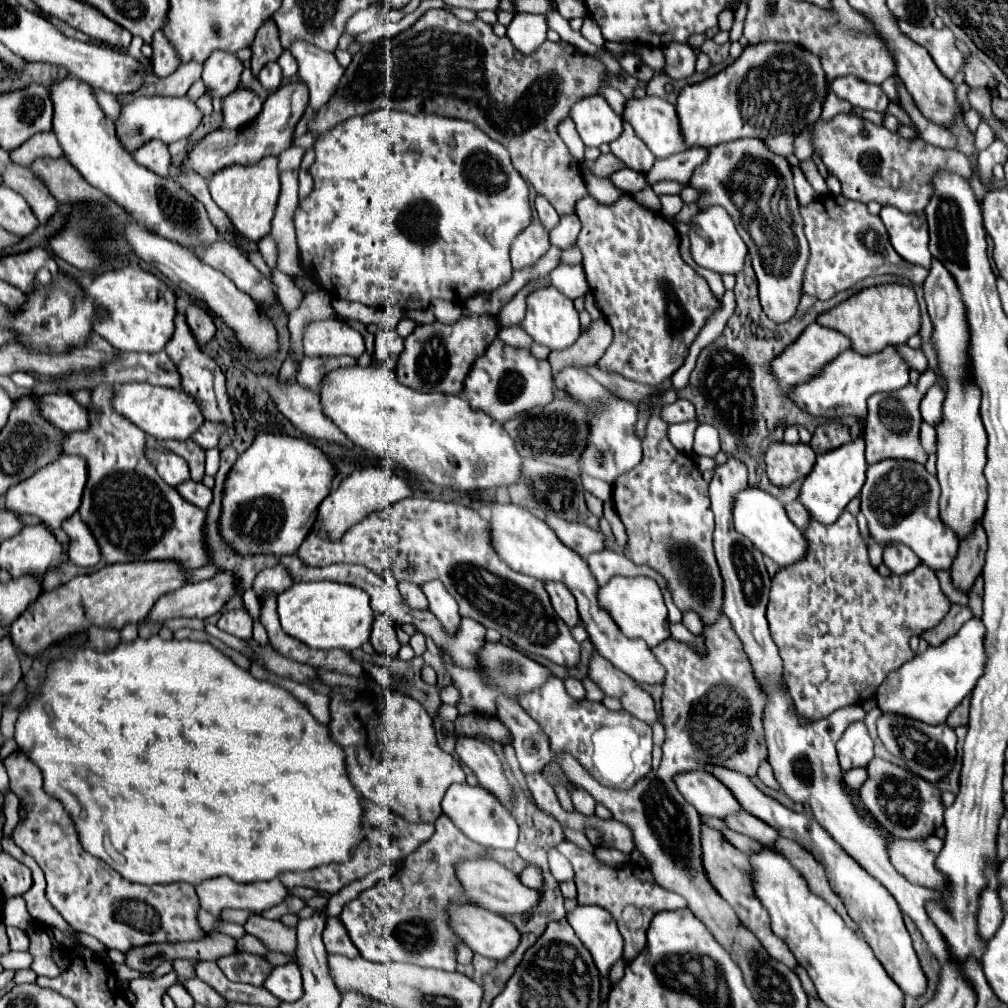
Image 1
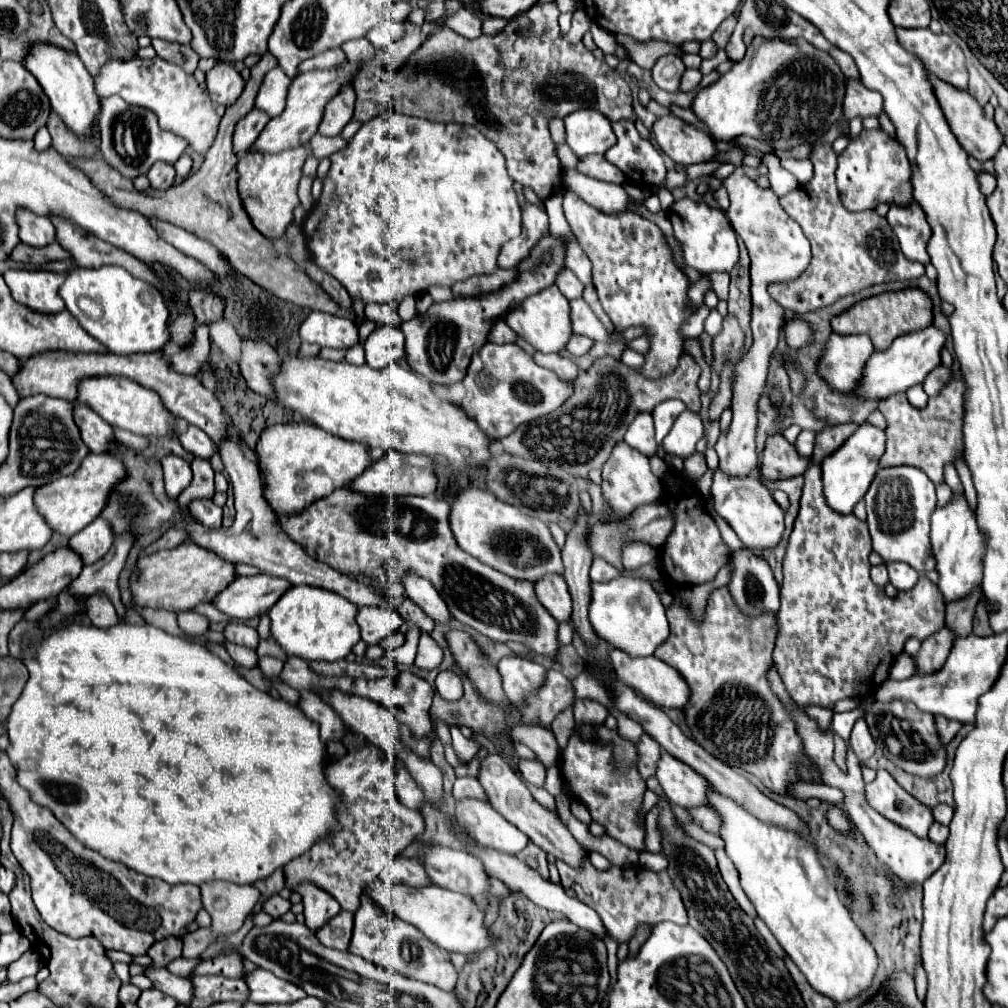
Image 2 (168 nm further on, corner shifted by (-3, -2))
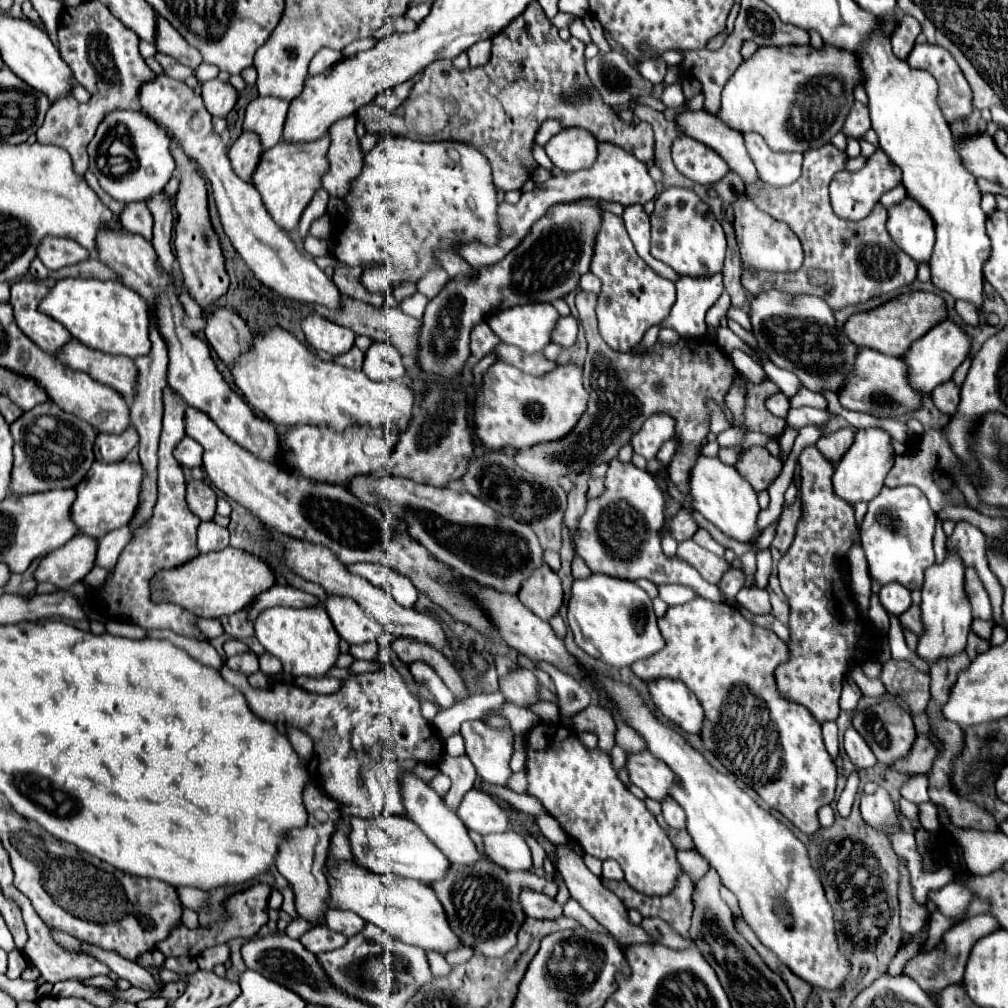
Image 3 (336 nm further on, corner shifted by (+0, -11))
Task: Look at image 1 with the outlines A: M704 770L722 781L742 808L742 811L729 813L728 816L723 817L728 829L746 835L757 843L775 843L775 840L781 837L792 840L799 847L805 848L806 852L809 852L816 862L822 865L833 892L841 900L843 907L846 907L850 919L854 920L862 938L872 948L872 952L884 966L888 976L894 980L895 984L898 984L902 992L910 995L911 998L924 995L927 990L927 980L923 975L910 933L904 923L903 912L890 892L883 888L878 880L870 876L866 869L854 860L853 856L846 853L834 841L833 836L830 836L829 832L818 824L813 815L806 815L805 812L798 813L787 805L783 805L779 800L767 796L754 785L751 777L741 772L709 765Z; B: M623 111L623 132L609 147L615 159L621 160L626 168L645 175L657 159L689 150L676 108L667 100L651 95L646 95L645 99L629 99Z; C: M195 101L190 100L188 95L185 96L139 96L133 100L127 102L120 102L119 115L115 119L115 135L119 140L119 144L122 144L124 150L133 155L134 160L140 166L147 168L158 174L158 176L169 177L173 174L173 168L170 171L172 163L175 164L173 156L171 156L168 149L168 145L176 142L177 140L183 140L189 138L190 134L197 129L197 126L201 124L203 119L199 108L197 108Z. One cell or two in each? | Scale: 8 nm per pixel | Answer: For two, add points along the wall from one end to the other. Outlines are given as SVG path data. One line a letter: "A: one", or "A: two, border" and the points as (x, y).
A: two, border (742, 811), (745, 810), (765, 822), (778, 837)
B: two, border (623, 119), (633, 128), (636, 135), (656, 159)
C: two, border (167, 145), (159, 139), (151, 139), (144, 143), (133, 155)

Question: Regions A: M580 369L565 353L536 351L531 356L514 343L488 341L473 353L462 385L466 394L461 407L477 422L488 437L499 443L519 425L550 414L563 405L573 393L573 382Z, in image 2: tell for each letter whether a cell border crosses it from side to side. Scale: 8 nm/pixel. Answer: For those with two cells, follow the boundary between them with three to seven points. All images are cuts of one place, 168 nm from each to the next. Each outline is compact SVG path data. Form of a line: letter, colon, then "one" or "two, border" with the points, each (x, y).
A: two, border (532, 356), (539, 365), (548, 367), (560, 379), (572, 382)

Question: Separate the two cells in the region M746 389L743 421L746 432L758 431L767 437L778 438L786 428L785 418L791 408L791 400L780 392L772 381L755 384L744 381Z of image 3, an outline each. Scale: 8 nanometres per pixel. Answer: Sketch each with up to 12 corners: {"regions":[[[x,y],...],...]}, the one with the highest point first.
{"regions":[[[772,381],[746,389],[743,421],[746,432],[758,431],[778,438],[785,418],[772,415],[765,401],[780,392]],[[781,392],[767,397],[765,406],[772,415],[786,418],[791,400]]]}

